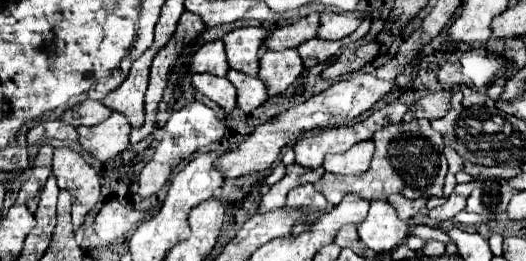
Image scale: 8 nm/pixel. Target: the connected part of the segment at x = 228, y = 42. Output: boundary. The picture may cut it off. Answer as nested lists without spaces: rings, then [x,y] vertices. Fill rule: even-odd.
[[[243,26],[235,28],[223,36],[227,62],[231,68],[245,72],[249,76],[257,76],[259,72],[259,50],[263,48],[265,38],[269,36],[267,28]]]

